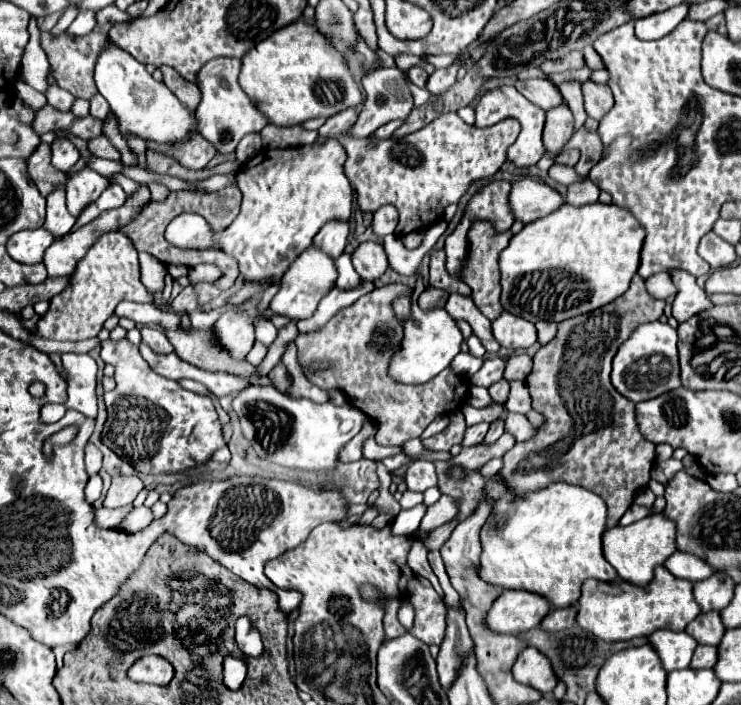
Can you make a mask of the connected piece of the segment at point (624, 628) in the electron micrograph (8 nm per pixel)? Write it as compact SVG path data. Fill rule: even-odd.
M664 565L656 567L654 581L638 587L634 583L616 579L612 583L588 579L582 585L582 597L578 601L578 625L592 635L606 641L630 641L634 637L648 637L658 629L684 631L690 621L700 615L700 605L694 599L692 583L674 577Z

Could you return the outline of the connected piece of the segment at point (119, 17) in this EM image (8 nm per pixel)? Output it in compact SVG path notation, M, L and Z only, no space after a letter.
M108 5L108 7L104 7L104 9L100 9L98 13L96 13L96 23L98 25L106 25L106 23L128 23L128 21L132 21L132 15L128 15L126 11L118 11L118 7L116 5Z

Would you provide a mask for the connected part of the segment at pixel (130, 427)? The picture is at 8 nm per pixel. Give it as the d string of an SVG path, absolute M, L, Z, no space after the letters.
M108 339L102 343L100 355L104 363L116 369L116 387L104 393L108 421L102 441L134 469L140 473L184 471L206 463L216 449L226 445L214 403L208 397L182 389L176 381L156 375L142 359L138 347L126 339L118 343Z

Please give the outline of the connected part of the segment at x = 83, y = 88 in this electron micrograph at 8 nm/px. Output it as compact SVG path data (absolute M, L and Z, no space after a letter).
M92 31L90 35L78 37L78 39L68 33L62 33L56 39L50 33L40 33L40 43L54 69L54 79L62 89L70 91L74 97L80 97L80 99L90 99L98 93L94 85L94 65L98 55L108 47L108 37L104 33Z

